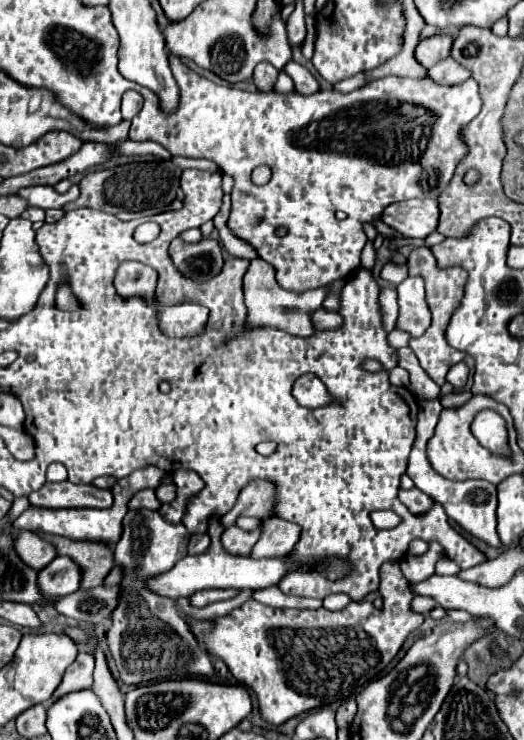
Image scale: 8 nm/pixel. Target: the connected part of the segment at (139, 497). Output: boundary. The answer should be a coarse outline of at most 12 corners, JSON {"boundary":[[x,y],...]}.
{"boundary":[[143,489],[133,495],[129,509],[159,509],[155,489]]}

